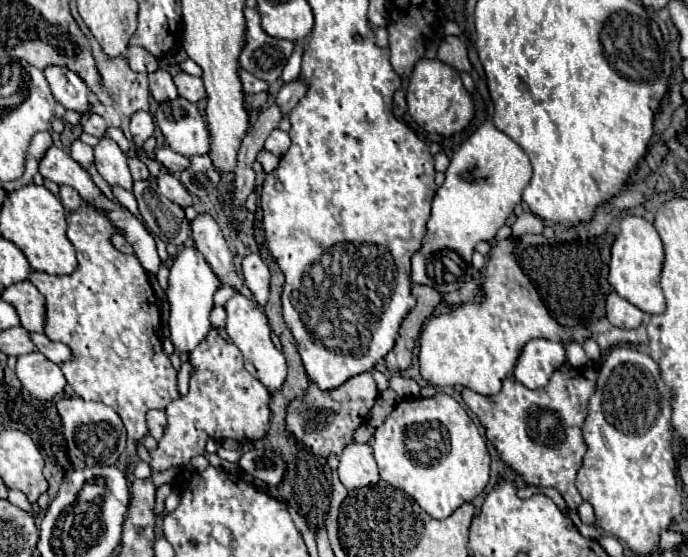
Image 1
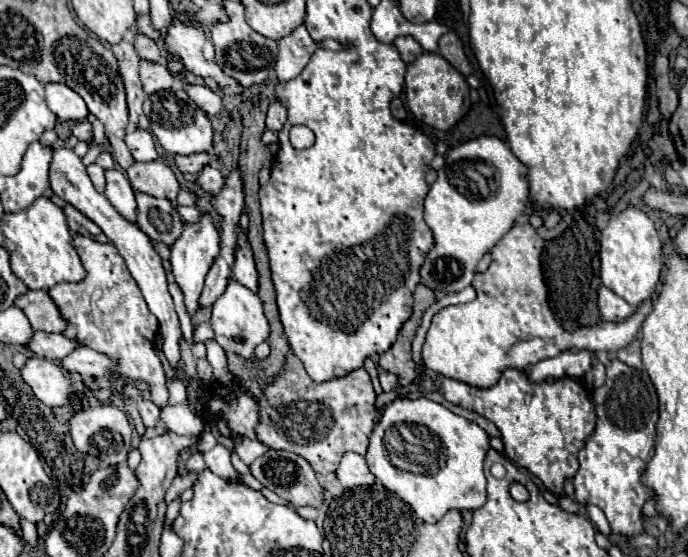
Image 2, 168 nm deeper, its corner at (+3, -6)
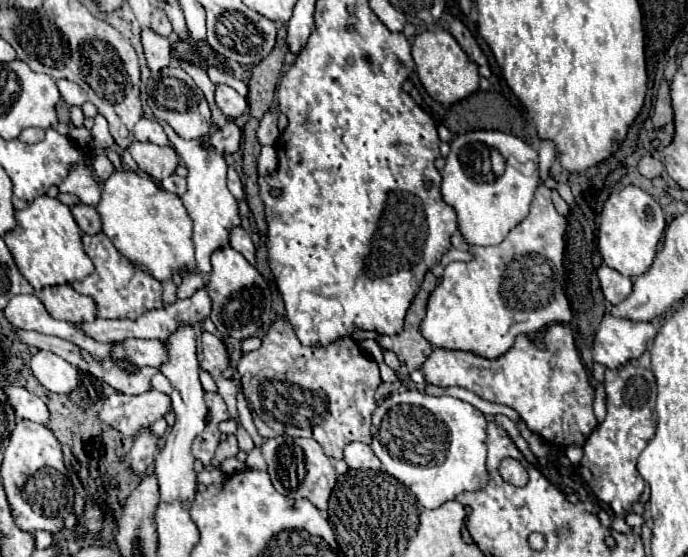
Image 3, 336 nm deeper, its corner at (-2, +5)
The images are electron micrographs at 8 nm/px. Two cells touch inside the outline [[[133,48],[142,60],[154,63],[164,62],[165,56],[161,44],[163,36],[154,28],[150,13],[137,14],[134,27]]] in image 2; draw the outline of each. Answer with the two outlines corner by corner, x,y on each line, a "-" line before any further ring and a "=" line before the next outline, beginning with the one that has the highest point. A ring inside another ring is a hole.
150,13
136,15
134,31
135,35
144,35
146,37
149,37
150,40
154,40
154,42
162,44
163,36
161,32
159,32
159,30
156,30
156,28
154,28
154,25
152,25
=
135,35
132,41
133,48
142,60
147,60
154,63
164,62
165,56
161,44
150,40
144,35

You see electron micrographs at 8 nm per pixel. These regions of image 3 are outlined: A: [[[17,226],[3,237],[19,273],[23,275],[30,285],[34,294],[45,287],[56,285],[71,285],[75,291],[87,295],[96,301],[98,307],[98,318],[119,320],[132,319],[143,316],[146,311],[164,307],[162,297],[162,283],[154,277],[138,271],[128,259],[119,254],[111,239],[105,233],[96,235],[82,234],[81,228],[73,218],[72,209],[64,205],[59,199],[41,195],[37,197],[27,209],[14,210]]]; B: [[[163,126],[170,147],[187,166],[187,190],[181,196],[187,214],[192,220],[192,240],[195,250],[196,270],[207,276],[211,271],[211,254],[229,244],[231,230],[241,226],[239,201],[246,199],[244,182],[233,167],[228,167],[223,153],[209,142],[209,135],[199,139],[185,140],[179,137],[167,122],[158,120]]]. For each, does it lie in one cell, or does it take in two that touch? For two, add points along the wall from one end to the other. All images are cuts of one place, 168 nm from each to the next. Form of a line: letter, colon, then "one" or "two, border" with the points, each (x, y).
A: two, border (82, 234), (82, 245), (88, 252), (94, 268), (89, 274), (76, 280), (71, 285)
B: two, border (228, 167), (226, 187), (237, 202)

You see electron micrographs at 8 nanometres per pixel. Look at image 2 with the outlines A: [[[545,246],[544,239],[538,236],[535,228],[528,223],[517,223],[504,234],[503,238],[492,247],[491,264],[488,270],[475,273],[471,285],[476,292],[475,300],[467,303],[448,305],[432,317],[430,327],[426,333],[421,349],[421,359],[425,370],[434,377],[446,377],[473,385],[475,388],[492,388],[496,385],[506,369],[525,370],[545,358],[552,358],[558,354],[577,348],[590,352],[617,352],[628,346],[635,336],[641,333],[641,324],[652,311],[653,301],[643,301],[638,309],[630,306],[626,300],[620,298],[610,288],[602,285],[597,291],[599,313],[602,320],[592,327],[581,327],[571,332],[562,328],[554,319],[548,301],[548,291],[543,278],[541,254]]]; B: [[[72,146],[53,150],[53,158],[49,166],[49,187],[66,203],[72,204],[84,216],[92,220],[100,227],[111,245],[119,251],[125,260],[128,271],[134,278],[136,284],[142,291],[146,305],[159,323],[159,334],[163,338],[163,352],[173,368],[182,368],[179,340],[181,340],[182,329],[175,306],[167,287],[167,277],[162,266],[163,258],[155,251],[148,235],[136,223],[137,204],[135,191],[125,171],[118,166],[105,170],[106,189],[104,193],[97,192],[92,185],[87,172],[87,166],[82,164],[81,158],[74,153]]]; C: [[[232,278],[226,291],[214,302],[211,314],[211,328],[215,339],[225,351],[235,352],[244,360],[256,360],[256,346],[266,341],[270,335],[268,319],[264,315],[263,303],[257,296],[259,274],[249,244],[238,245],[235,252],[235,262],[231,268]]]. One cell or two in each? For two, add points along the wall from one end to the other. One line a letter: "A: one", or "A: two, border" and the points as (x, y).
A: two, border (637, 309), (621, 321), (602, 319)
B: two, border (104, 193), (103, 195), (124, 218), (135, 223)
C: two, border (232, 277), (244, 285), (256, 293)

